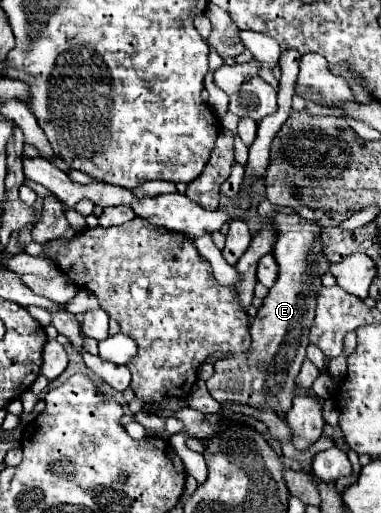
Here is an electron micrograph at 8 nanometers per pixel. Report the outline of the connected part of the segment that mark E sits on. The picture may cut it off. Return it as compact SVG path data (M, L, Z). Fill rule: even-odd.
M273 213L269 219L275 227L277 241L273 245L273 257L279 265L279 275L269 295L263 299L263 307L251 323L251 349L239 355L225 354L215 363L215 375L207 381L207 389L213 399L243 403L251 407L269 407L275 413L287 413L291 409L295 375L305 359L305 347L309 345L309 327L315 317L315 301L321 289L321 277L329 271L321 245L321 229L299 215Z

